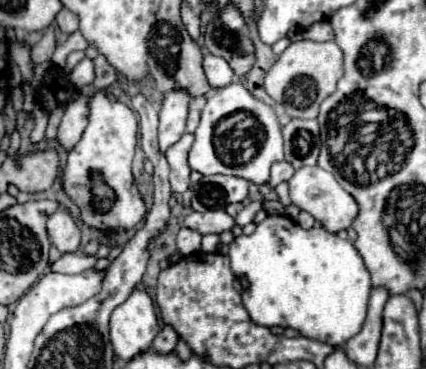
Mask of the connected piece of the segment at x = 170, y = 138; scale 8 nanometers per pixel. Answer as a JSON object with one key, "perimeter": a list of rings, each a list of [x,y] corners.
{"perimeter":[[[174,90],[164,96],[160,110],[160,150],[166,152],[176,144],[186,132],[186,114],[188,114],[188,94],[184,90]]]}

